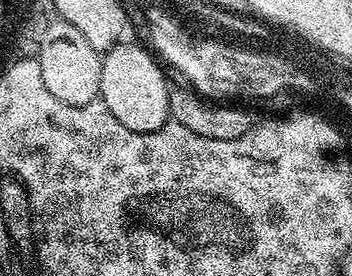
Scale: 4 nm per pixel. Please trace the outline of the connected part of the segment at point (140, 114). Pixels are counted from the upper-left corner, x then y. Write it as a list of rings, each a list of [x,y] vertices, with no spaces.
[[[120,43],[108,49],[102,54],[103,66],[101,67],[101,83],[99,84],[99,97],[113,111],[117,123],[125,123],[129,131],[148,133],[157,131],[169,121],[169,84],[167,77],[163,74],[164,66],[144,46],[126,45]]]

